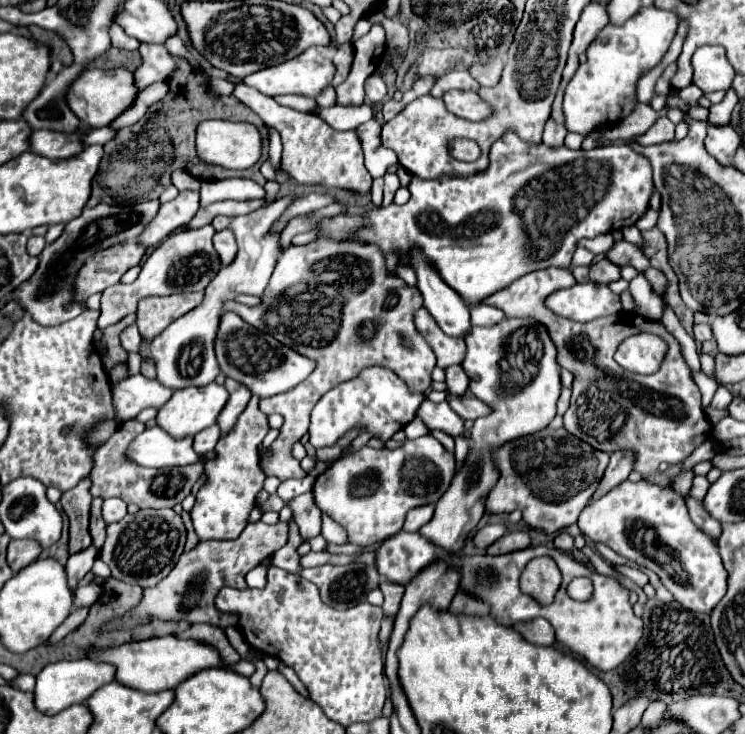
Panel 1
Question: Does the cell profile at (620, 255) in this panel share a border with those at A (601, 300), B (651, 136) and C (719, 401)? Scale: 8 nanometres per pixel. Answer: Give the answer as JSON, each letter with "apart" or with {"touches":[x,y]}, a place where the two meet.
{"A":"apart","B":"apart","C":"apart"}

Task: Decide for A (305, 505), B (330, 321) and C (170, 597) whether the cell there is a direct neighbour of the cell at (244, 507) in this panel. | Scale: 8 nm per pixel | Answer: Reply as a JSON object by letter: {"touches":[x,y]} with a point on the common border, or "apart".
{"A":"apart","B":{"touches":[262,410]},"C":{"touches":[226,539]}}

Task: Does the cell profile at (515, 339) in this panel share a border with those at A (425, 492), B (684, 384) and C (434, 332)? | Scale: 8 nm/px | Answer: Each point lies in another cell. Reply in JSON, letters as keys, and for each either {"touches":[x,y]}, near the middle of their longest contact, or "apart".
{"A":{"touches":[448,487]},"B":{"touches":[547,331]},"C":{"touches":[465,352]}}

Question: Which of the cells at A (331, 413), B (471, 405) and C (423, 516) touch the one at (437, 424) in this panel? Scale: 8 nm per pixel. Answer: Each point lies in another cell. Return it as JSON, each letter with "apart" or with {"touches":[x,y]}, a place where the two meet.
{"A":{"touches":[419,406]},"B":{"touches":[455,412]},"C":"apart"}

